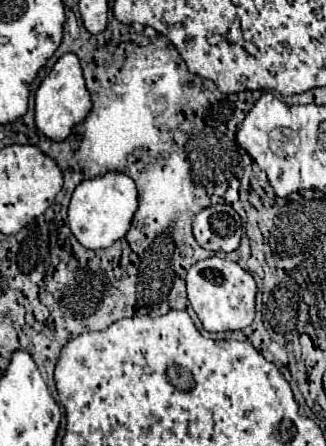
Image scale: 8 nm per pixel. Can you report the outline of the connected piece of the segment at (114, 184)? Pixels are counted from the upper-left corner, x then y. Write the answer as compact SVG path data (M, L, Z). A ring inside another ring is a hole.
M109 171L101 177L85 179L77 185L69 203L69 227L83 247L105 249L125 237L131 227L137 205L139 203L135 181L121 171Z

